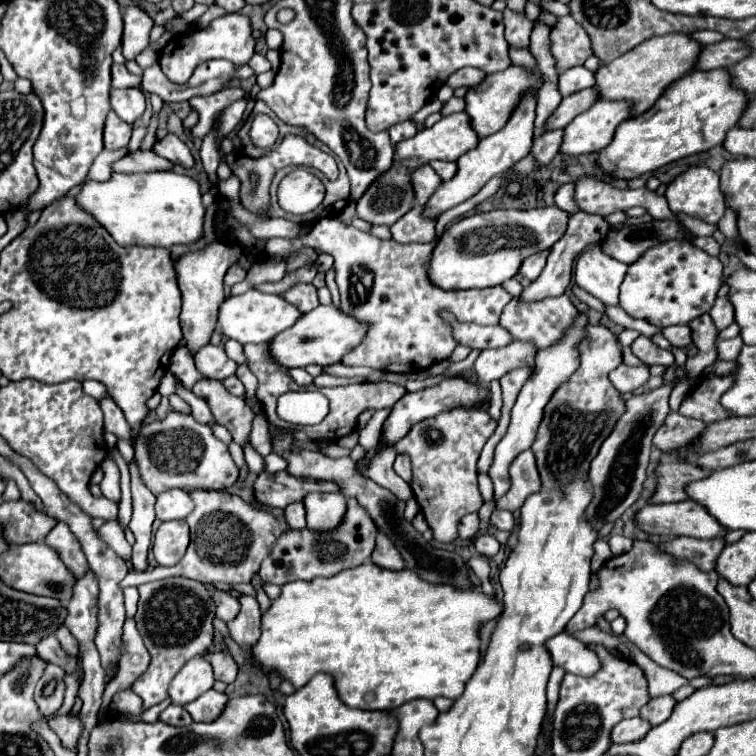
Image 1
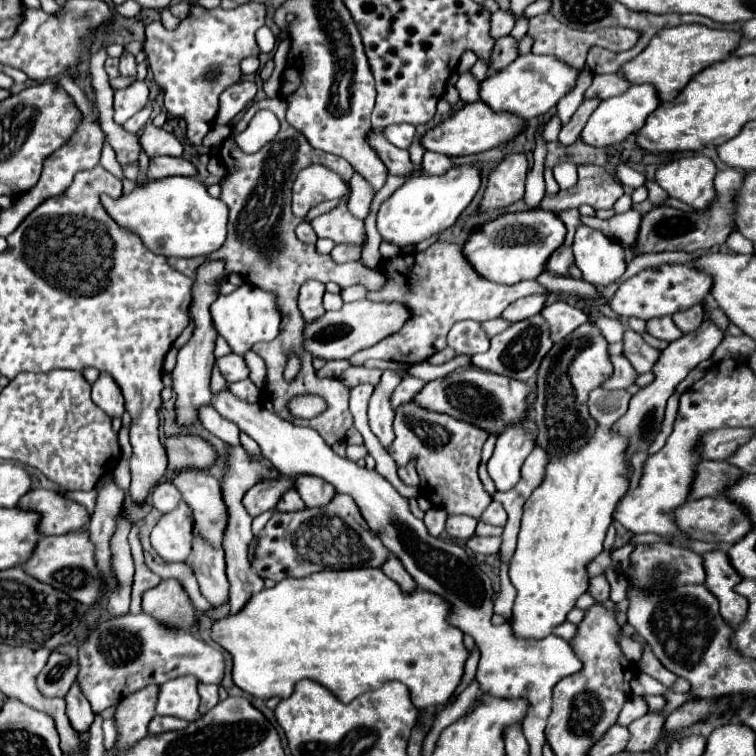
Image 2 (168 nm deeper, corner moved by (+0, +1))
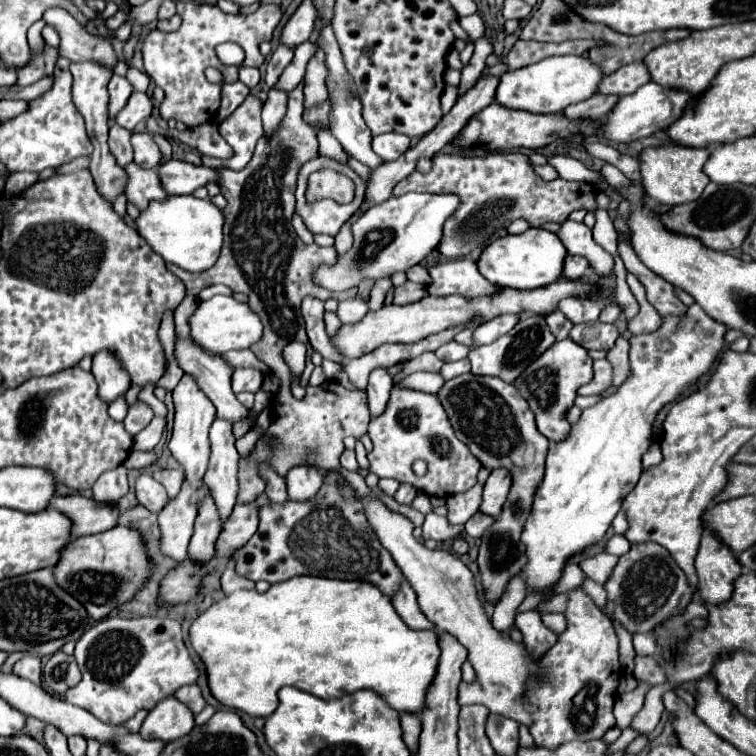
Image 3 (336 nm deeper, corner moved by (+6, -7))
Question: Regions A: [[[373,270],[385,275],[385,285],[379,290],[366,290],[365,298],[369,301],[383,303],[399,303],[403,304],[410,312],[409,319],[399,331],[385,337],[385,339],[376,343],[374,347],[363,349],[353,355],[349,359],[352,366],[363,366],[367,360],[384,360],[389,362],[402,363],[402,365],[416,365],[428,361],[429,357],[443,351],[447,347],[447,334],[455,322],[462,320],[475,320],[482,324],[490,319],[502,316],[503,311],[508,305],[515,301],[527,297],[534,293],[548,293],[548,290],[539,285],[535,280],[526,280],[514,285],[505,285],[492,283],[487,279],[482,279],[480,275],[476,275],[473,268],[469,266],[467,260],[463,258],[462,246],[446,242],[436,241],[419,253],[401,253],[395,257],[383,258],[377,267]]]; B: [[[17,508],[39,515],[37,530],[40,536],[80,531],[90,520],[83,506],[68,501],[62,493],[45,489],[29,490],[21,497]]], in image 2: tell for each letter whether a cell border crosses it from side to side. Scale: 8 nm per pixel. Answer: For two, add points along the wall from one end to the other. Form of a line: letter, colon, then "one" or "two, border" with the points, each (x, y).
A: one
B: one

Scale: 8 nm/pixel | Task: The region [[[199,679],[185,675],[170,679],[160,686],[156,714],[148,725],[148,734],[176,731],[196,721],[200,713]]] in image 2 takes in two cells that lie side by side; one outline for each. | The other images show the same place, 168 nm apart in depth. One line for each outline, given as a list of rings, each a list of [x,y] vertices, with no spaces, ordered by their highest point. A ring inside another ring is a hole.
[[[185,675],[170,679],[160,686],[156,715],[172,715],[187,721],[196,721],[200,713],[199,679]]]
[[[172,715],[153,716],[148,725],[148,734],[157,735],[167,731],[176,731],[189,725],[190,721]]]

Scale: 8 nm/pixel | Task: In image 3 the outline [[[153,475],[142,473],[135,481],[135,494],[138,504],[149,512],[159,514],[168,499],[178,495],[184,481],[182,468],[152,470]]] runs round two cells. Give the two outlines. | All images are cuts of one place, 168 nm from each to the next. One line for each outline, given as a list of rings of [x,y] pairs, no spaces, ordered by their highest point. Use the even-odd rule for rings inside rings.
[[[182,468],[176,469],[157,469],[152,470],[153,478],[165,488],[167,496],[172,498],[178,495],[180,487],[182,487],[184,481],[184,474]]]
[[[147,473],[140,474],[135,481],[135,494],[138,504],[144,505],[149,512],[155,514],[159,514],[170,499],[165,488]]]

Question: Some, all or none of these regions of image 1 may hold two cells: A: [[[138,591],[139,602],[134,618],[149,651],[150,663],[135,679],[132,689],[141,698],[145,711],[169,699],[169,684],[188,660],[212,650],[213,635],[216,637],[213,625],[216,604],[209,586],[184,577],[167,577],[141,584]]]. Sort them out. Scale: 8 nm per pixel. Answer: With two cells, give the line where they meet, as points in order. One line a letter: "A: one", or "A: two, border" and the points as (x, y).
A: one

